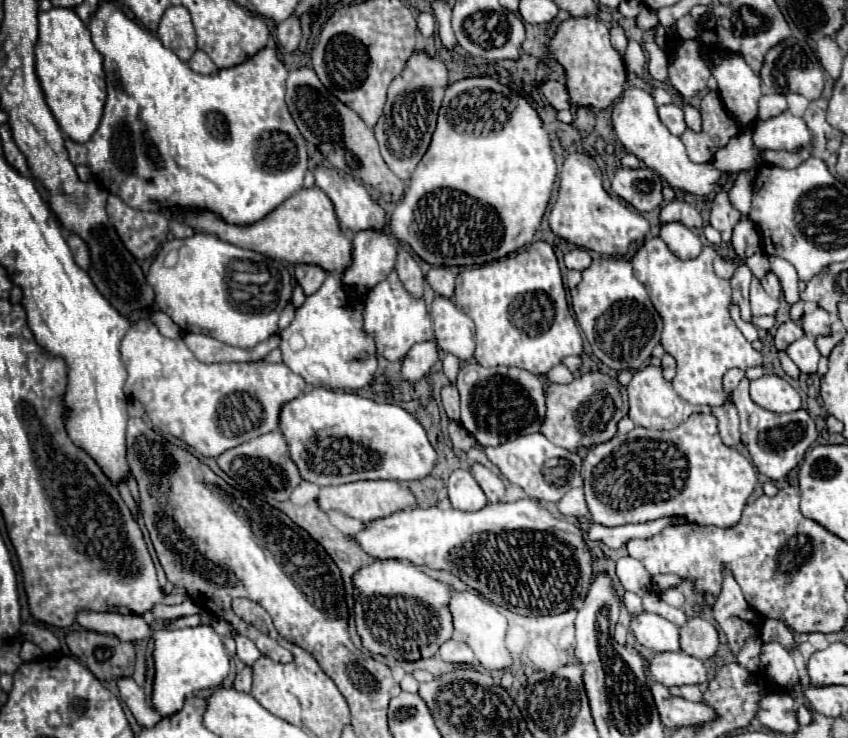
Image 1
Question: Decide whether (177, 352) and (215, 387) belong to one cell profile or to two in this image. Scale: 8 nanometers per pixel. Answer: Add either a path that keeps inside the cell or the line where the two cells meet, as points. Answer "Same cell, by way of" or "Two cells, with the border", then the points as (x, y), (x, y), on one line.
Same cell, by way of (186, 374), (201, 369)

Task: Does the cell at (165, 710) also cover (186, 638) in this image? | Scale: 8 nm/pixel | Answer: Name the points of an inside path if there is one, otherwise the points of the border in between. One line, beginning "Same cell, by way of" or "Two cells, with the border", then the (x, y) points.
Same cell, by way of (171, 686), (186, 674)

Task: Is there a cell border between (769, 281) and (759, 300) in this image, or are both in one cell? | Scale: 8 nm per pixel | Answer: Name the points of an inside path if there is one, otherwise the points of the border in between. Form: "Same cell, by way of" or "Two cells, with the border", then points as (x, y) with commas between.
Two cells, with the border (761, 279), (761, 285), (763, 286), (763, 289), (766, 291), (766, 294), (768, 294), (768, 296), (771, 296), (772, 298), (777, 298), (781, 300)

